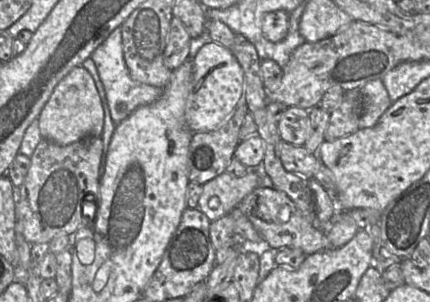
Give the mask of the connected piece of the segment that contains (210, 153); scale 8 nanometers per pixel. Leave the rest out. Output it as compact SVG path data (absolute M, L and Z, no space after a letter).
M244 97L217 130L194 132L189 145L189 179L199 185L226 172L240 142L239 133L248 109Z

